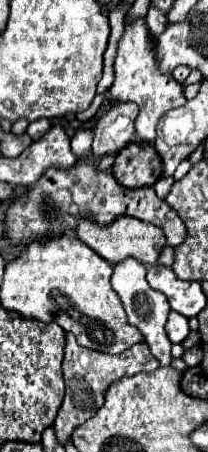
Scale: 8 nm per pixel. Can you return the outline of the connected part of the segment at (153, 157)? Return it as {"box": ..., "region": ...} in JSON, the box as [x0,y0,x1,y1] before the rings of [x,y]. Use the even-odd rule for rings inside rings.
{"box":[111,142,161,188],"region":[[[131,142],[115,156],[111,166],[115,180],[127,188],[153,186],[161,176],[161,160],[149,142]]]}

